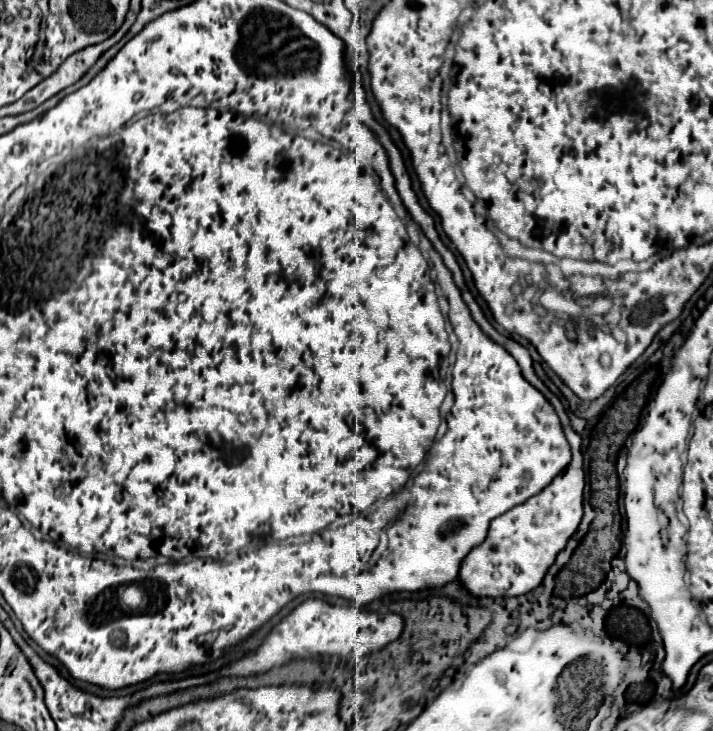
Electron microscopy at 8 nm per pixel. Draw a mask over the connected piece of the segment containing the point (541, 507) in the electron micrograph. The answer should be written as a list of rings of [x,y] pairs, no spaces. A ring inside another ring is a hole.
[[[360,86],[360,88],[354,88],[352,90],[352,98],[354,98],[354,112],[358,116],[358,120],[362,120],[368,128],[372,128],[376,134],[378,134],[378,140],[384,144],[386,152],[388,152],[388,158],[390,158],[390,168],[392,168],[392,174],[396,178],[396,188],[398,188],[398,194],[404,202],[404,206],[408,208],[408,212],[412,214],[414,222],[420,224],[420,228],[424,230],[426,238],[432,242],[432,246],[442,254],[444,258],[444,264],[450,268],[452,276],[454,276],[454,282],[458,284],[458,288],[462,290],[462,298],[464,302],[468,304],[474,320],[480,324],[480,328],[498,344],[502,344],[518,362],[518,366],[522,368],[522,376],[532,384],[536,386],[548,400],[550,404],[554,406],[556,414],[560,416],[562,420],[562,428],[564,428],[564,434],[572,446],[572,462],[566,466],[564,474],[558,474],[540,494],[532,496],[528,502],[512,508],[510,512],[498,516],[496,520],[492,520],[490,524],[490,530],[488,530],[488,536],[484,540],[484,544],[480,544],[478,548],[474,548],[460,564],[460,572],[458,572],[458,580],[460,584],[474,596],[474,598],[510,598],[510,596],[522,596],[534,588],[538,588],[548,572],[548,568],[556,562],[556,556],[560,550],[566,548],[570,536],[576,532],[582,516],[584,516],[584,508],[582,508],[582,500],[584,500],[584,460],[582,460],[582,438],[574,432],[574,428],[570,426],[570,420],[568,420],[568,414],[562,406],[562,402],[544,386],[544,382],[536,376],[534,368],[532,368],[532,358],[530,358],[530,352],[514,342],[512,338],[500,334],[486,318],[484,310],[480,308],[480,304],[476,302],[476,298],[470,294],[466,282],[464,282],[464,276],[462,276],[462,270],[460,270],[460,264],[456,260],[456,256],[452,254],[452,250],[440,240],[436,228],[434,228],[434,218],[424,210],[424,206],[418,202],[418,196],[416,192],[412,190],[412,180],[410,180],[410,174],[406,172],[406,166],[404,166],[404,158],[402,158],[402,152],[398,150],[398,146],[392,142],[390,138],[390,132],[386,130],[386,126],[382,126],[380,122],[376,122],[374,114],[372,114],[372,108],[366,100],[366,90]]]

